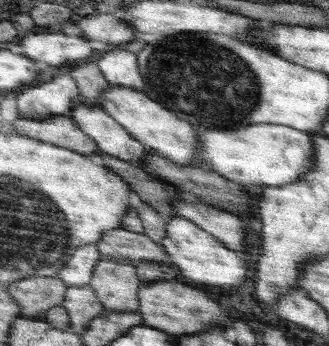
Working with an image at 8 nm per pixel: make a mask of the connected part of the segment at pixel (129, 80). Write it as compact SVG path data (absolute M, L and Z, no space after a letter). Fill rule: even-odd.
M110 51L106 55L100 55L100 59L95 59L95 62L101 70L102 76L112 86L120 85L143 93L144 80L140 76L137 57L134 53Z

